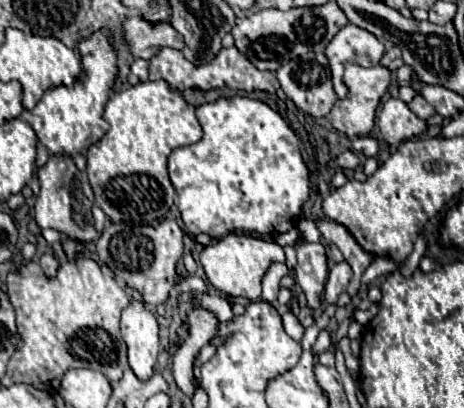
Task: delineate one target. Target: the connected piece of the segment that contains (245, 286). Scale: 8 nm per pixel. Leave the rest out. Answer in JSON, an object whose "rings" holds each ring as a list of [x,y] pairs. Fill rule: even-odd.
{"rings":[[[226,235],[220,241],[214,241],[212,245],[204,247],[200,253],[200,263],[206,271],[208,281],[222,293],[230,297],[246,297],[250,301],[260,299],[262,289],[262,277],[270,269],[272,263],[284,261],[284,249],[274,241],[264,241],[250,235]]]}

